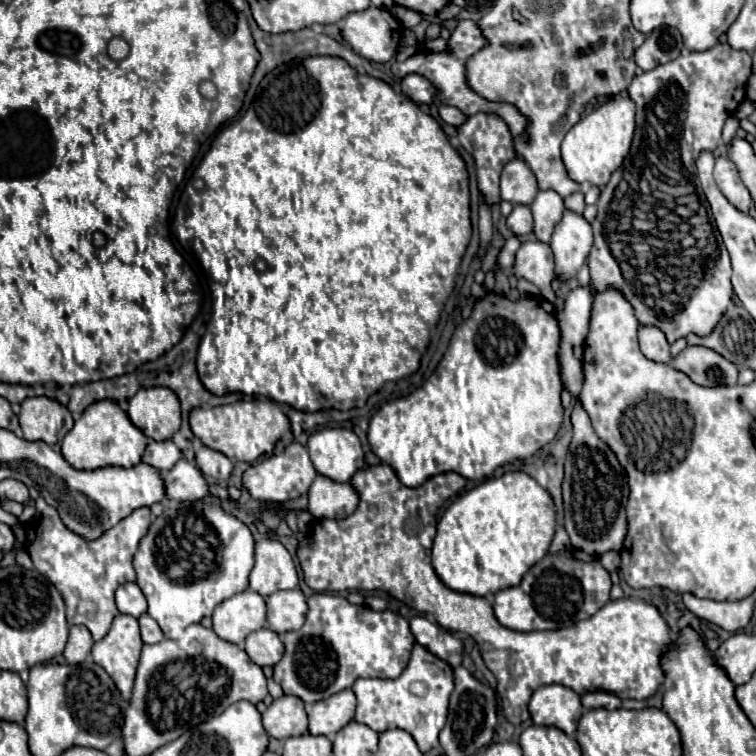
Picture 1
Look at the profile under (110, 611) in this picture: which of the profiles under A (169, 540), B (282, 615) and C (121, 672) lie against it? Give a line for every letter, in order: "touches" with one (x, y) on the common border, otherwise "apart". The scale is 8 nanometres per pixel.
A: touches (136, 549)
B: apart
C: touches (108, 630)

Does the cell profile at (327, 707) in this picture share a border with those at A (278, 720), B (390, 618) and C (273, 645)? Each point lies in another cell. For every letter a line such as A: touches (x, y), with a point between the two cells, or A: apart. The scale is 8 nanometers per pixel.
A: touches (307, 718)
B: touches (328, 696)
C: apart

